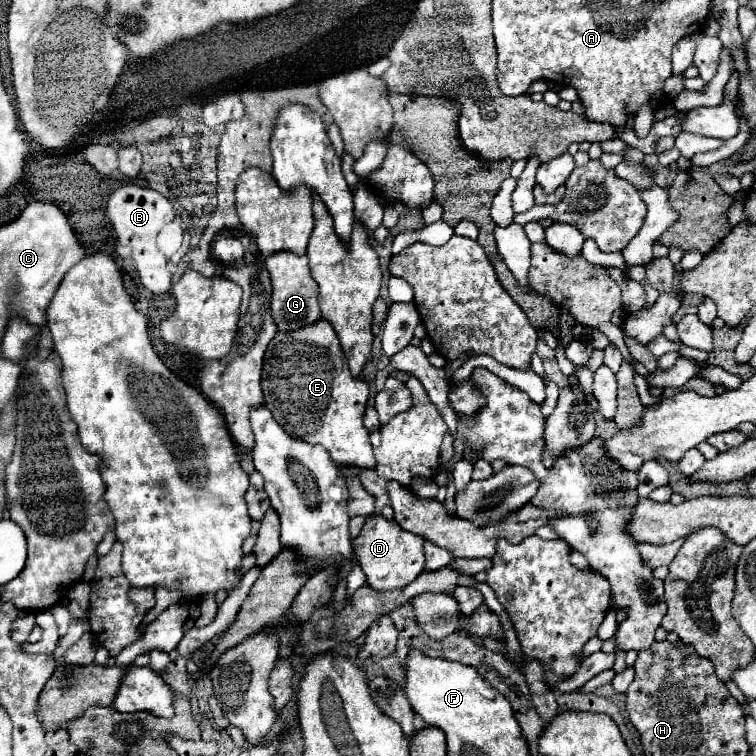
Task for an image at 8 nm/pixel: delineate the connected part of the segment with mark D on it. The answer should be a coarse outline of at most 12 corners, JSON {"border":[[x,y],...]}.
{"border":[[383,515],[353,549],[369,587],[405,587],[423,571],[423,539]]}

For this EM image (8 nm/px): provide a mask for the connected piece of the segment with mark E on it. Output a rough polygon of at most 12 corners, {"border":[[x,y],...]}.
{"border":[[325,319],[273,337],[261,385],[287,435],[373,469],[369,385]]}

